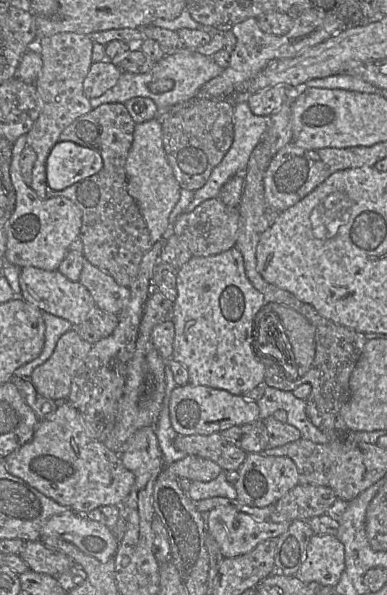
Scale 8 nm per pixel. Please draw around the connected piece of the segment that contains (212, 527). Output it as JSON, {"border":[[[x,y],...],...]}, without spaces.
{"border":[[[232,506],[216,507],[205,518],[208,534],[216,540],[226,558],[246,554],[259,543],[278,538],[291,524],[256,520]]]}

